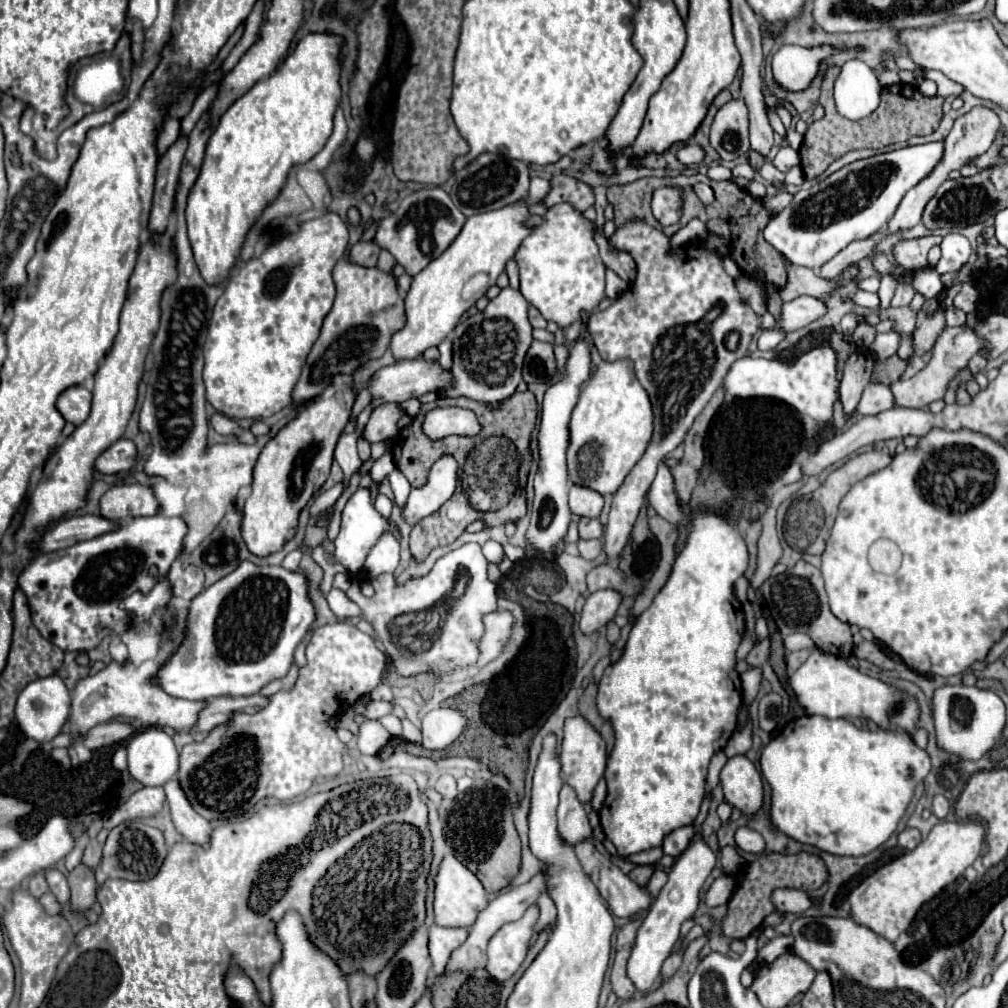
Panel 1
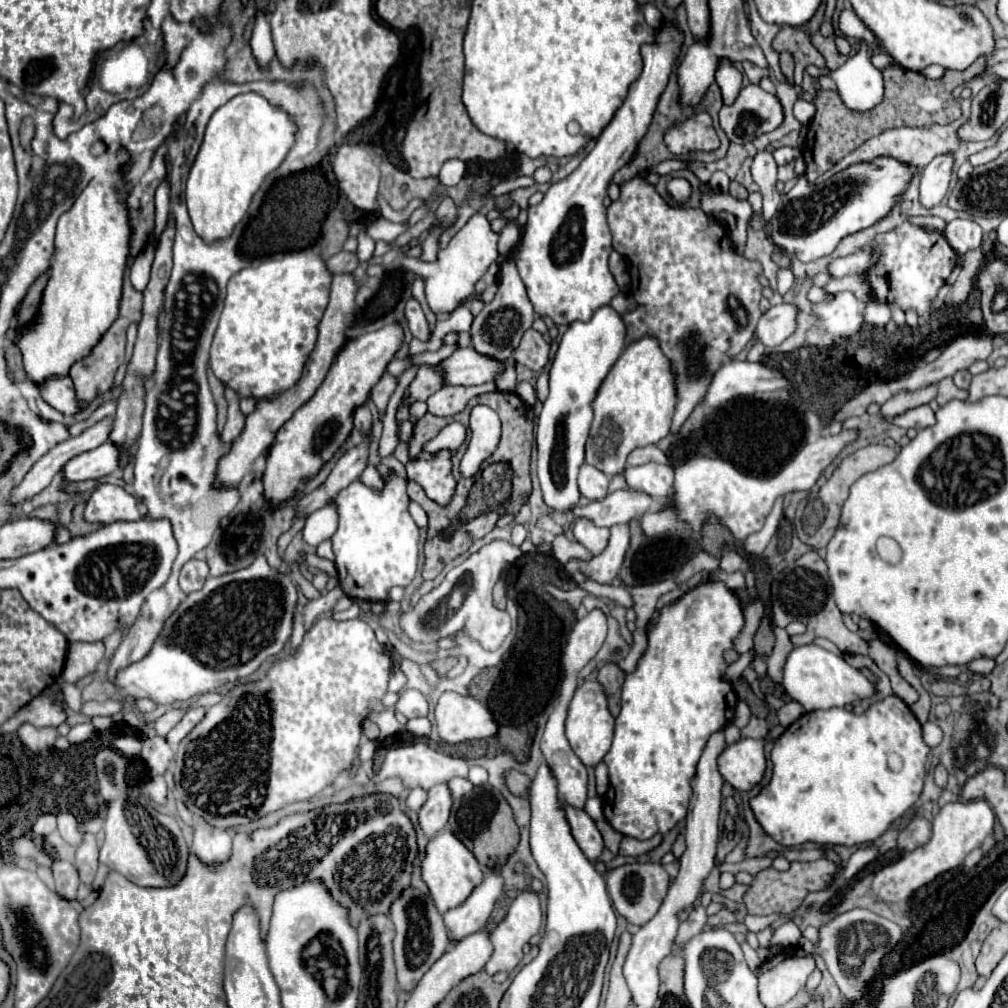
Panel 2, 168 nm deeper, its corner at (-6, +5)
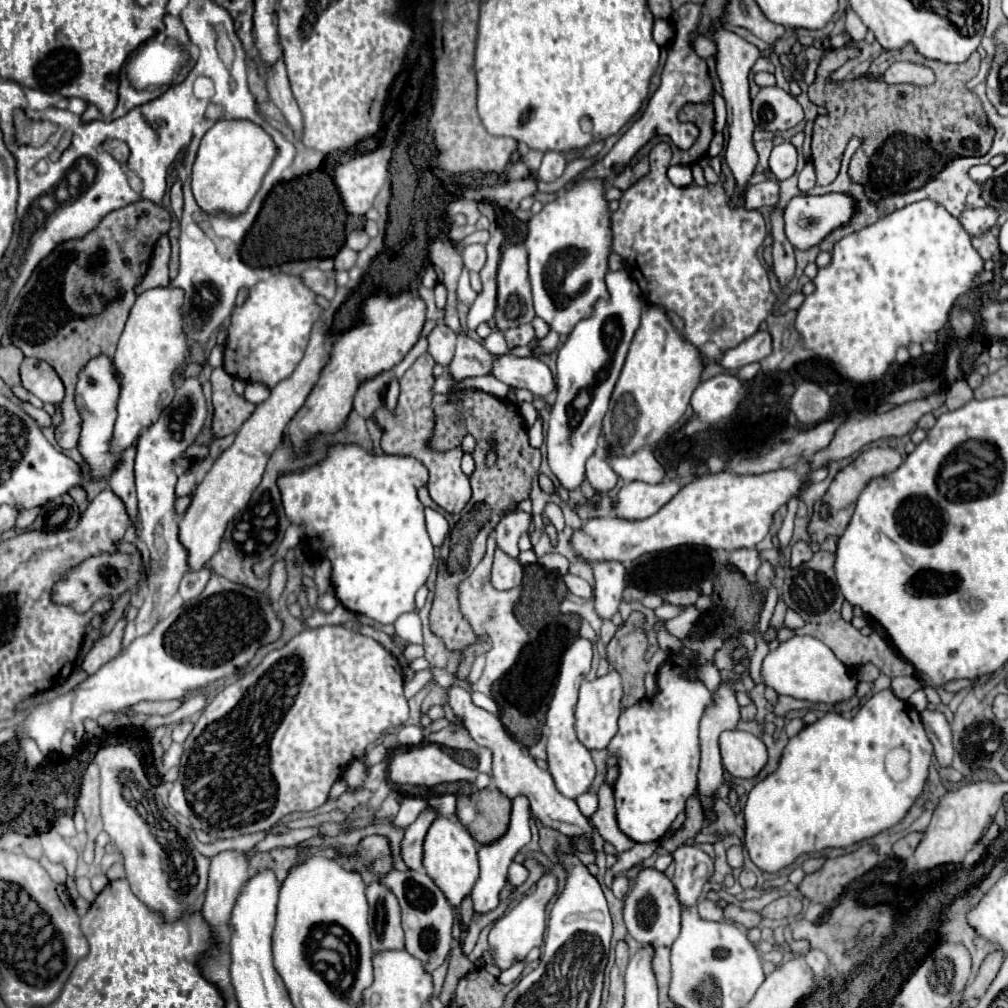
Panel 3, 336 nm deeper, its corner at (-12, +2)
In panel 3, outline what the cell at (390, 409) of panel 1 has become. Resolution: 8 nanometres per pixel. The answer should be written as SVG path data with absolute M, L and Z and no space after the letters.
M467 334L457 336L457 352L453 362L447 366L447 372L455 380L463 380L469 376L485 376L491 372L493 360L497 354L485 350L481 342L475 342Z

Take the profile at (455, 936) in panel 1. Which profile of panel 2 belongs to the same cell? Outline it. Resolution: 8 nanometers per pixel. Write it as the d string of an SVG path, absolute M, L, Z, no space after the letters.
M487 871L483 883L471 893L471 897L463 905L443 913L449 941L451 943L461 941L469 933L479 931L491 917L495 901L501 895L503 895L503 879L499 871Z

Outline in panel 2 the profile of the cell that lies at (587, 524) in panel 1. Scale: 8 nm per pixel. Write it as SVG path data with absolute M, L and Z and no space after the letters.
M615 491L603 501L585 505L583 509L574 507L572 512L579 517L593 521L597 527L613 527L617 523L629 523L639 519L651 507L651 497L639 491Z

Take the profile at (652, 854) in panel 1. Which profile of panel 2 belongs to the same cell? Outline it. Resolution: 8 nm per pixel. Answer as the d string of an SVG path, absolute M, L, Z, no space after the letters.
M655 835L655 837L647 839L647 841L623 837L619 855L625 855L625 857L639 857L639 855L645 855L645 853L649 853L651 849L655 849L659 843L661 843L661 835Z

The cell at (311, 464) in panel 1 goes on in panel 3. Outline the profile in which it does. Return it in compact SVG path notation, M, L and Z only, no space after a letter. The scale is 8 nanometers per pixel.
M379 292L363 302L359 324L337 338L329 354L329 362L323 366L317 384L287 426L287 436L289 440L293 440L293 444L297 444L297 452L305 450L305 442L313 434L335 432L345 424L345 418L353 408L353 392L357 392L357 384L361 384L361 380L367 380L369 376L377 376L377 372L391 370L407 356L407 352L421 336L425 312L425 302L409 292L395 296Z

